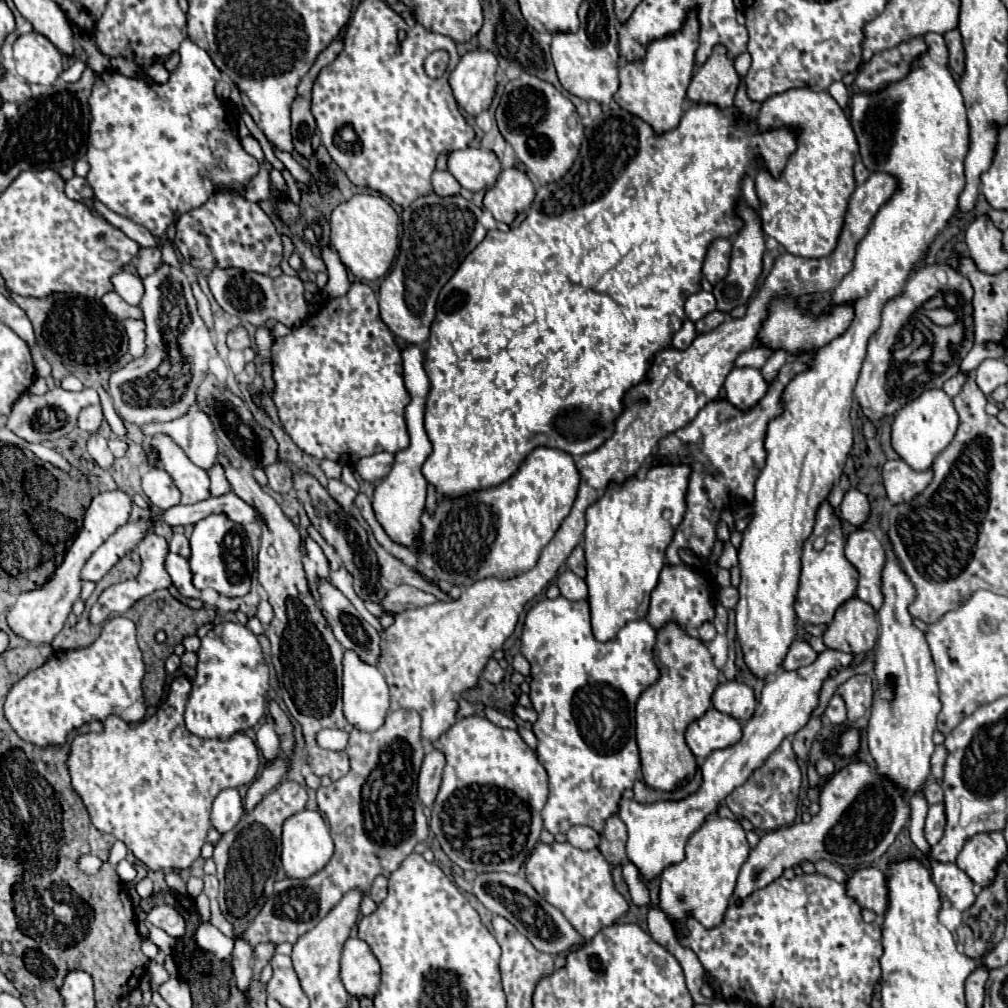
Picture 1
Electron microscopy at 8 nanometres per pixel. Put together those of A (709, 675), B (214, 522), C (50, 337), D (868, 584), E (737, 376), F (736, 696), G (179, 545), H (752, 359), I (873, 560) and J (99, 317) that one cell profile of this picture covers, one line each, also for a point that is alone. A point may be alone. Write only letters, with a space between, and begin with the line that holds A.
A
B
C J
D I
E
F
G
H

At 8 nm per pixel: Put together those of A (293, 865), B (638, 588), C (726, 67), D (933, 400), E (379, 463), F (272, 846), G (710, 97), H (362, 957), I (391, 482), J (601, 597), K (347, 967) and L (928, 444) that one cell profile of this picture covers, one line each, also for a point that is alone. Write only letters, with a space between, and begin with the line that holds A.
A
B J
C G
D L
E
F
H K
I

